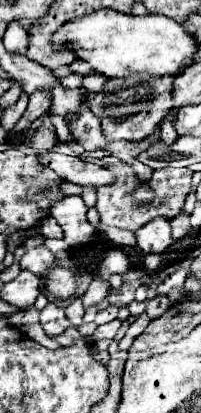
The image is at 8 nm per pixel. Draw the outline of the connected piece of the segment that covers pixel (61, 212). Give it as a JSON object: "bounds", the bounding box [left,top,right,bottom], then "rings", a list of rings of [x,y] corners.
{"bounds":[50,195,94,247],"rings":[[[66,195],[64,199],[60,199],[60,203],[52,205],[50,215],[62,227],[64,241],[70,247],[88,243],[88,237],[94,233],[94,227],[86,221],[86,211],[88,211],[88,207],[84,205],[82,197],[78,197],[78,195]]]}

